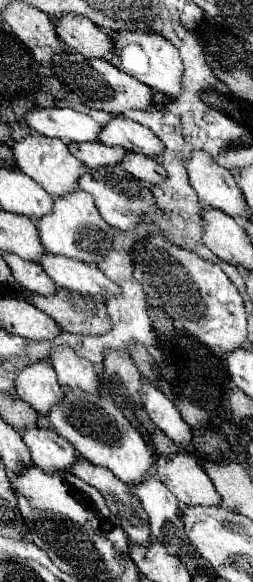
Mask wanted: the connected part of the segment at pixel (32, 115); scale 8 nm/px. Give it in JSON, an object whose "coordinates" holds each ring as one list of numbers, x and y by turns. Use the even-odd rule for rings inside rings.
{"coordinates":[[51,106,51,108,33,108,25,112,25,122,43,136,61,138,65,144,75,142,97,142,101,124,83,112,77,112,69,106]]}

